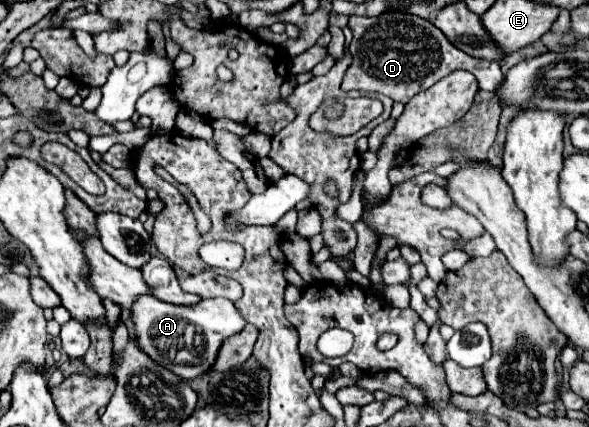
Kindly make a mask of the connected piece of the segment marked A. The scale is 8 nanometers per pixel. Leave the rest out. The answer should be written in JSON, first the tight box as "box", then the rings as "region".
{"box":[132,296,246,380],"region":[[[156,296],[140,298],[138,302],[134,302],[132,322],[134,322],[134,332],[138,334],[138,342],[142,342],[146,354],[150,354],[152,360],[156,360],[158,364],[172,370],[184,380],[192,380],[208,374],[218,358],[218,350],[222,342],[242,332],[246,326],[242,314],[226,298],[202,300],[198,306],[184,306],[184,308],[166,304]]]}

